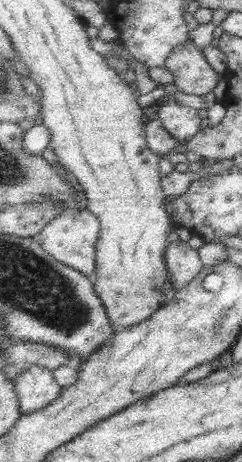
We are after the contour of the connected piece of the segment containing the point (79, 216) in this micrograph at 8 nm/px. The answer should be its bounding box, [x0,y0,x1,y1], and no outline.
[38,205,101,278]

